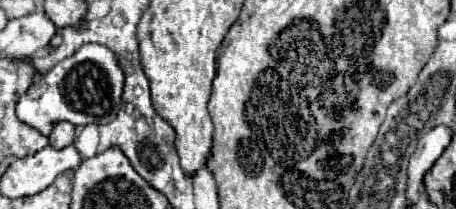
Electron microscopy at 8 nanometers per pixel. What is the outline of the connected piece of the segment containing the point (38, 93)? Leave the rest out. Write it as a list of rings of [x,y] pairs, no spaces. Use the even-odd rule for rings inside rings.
[[[86,44],[70,58],[60,60],[20,96],[16,102],[16,116],[44,136],[48,136],[52,126],[60,120],[68,120],[74,126],[108,124],[122,108],[122,86],[124,72],[120,70],[116,56],[106,46]]]

